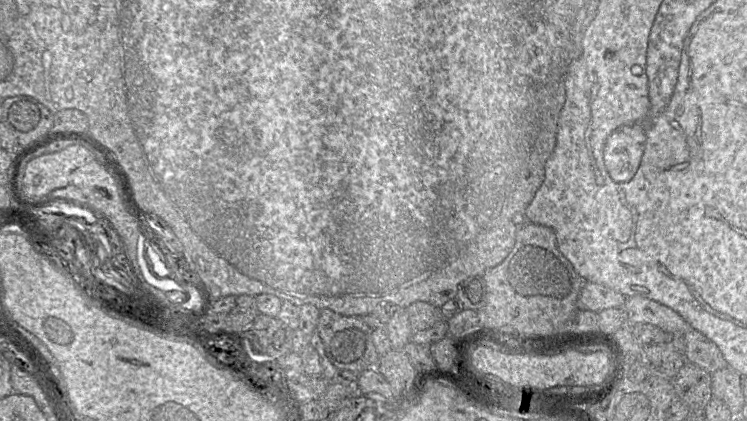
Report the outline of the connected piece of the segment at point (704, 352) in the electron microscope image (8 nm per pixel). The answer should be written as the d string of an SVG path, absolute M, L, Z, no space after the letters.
M690 329L684 333L684 338L686 345L684 357L687 362L699 366L710 374L728 367L716 344L699 331Z

